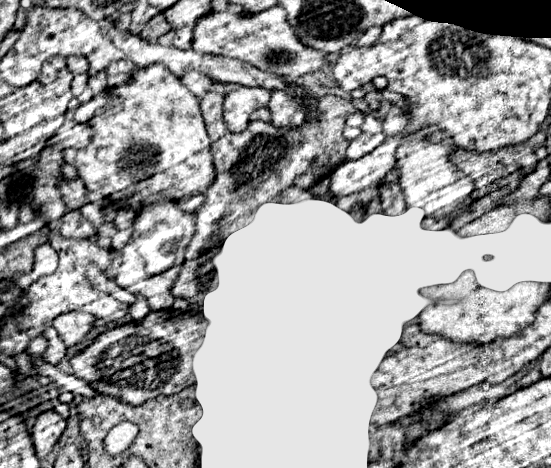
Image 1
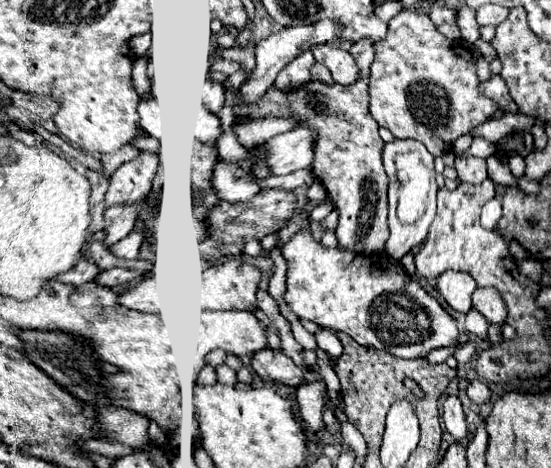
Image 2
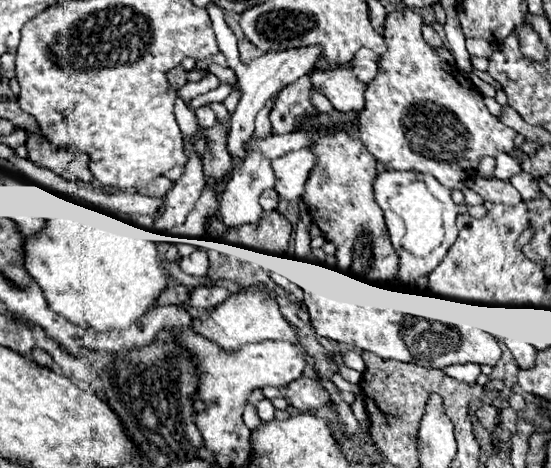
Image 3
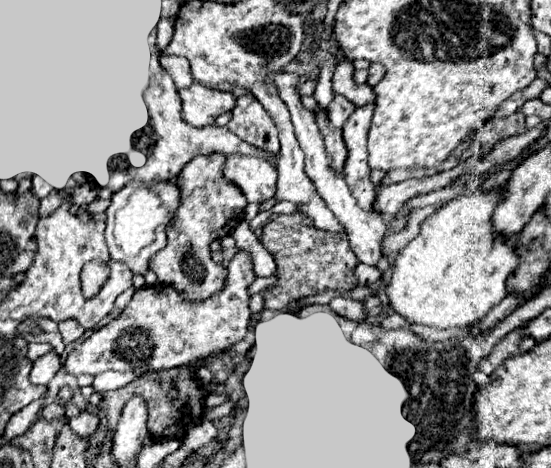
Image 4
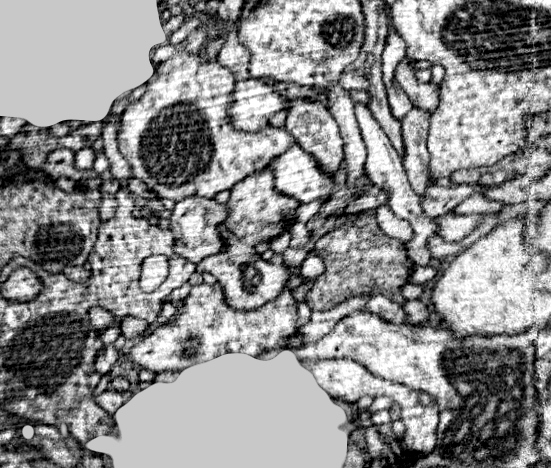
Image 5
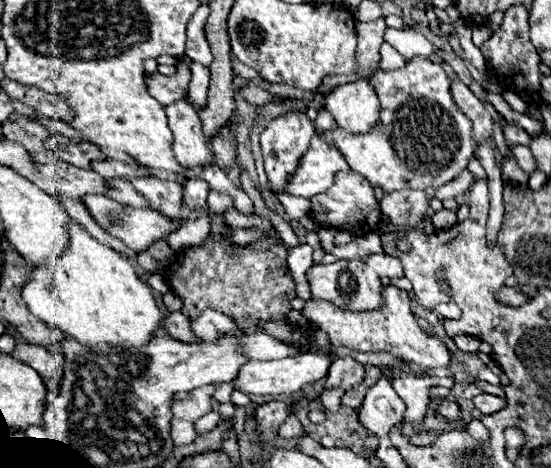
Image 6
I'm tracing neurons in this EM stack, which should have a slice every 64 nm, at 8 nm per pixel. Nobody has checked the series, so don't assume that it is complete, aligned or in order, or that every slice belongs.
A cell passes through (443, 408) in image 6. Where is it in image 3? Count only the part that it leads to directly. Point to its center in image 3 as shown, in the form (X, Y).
(485, 415)

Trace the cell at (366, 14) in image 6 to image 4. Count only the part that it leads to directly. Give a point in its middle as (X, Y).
(170, 7)

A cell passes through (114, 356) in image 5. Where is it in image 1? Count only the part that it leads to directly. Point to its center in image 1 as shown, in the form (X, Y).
(56, 352)

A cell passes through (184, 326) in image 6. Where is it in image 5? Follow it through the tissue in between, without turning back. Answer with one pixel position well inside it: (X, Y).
(417, 310)

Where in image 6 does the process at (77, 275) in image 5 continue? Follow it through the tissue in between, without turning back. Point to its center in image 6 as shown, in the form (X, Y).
(510, 297)

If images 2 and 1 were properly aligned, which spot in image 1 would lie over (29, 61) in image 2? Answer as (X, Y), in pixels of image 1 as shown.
(498, 124)

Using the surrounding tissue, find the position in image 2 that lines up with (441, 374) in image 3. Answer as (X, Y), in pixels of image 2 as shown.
(411, 359)

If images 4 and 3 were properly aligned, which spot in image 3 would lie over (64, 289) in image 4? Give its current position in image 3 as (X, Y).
(497, 287)

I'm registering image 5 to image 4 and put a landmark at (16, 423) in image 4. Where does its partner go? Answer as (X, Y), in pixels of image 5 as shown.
(71, 407)

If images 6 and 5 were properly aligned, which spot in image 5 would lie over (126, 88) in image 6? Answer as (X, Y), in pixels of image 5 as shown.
(463, 99)

